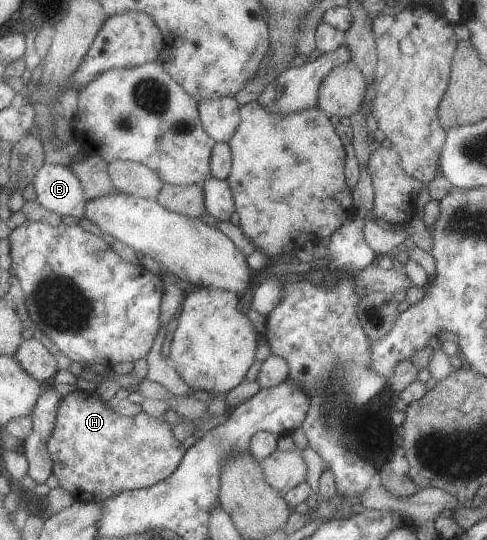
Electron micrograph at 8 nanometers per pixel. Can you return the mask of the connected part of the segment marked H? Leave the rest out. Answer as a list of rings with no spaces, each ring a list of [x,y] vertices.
[[[78,391],[66,395],[59,408],[54,434],[48,448],[54,462],[53,472],[59,484],[72,492],[78,501],[108,500],[120,492],[150,488],[174,474],[183,462],[187,449],[172,432],[173,426],[147,413],[127,417],[117,412],[114,402],[102,400],[95,391]]]

